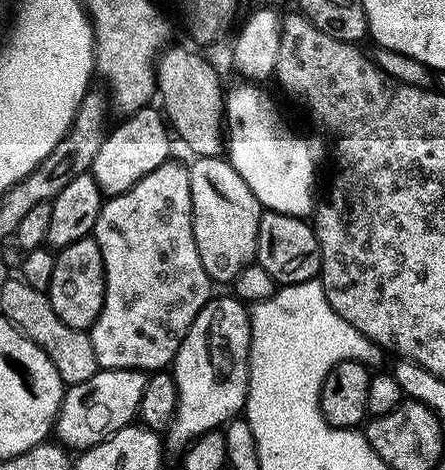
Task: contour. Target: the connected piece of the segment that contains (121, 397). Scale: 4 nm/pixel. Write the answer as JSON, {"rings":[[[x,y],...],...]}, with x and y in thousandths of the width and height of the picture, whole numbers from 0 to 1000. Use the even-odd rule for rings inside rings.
{"rings":[[[222,787],[216,802],[164,817],[139,847],[126,902],[128,940],[160,962],[182,964],[252,932],[312,889],[330,821],[330,800],[315,789]]]}

